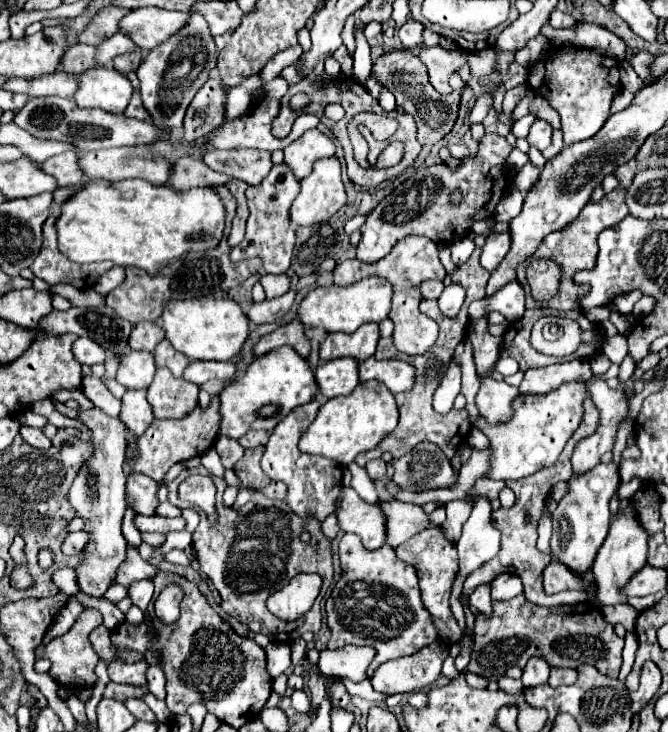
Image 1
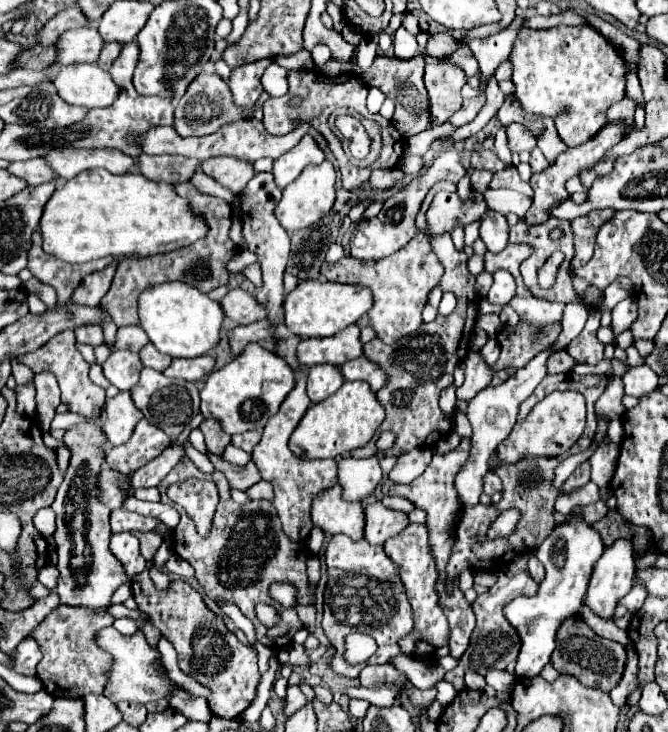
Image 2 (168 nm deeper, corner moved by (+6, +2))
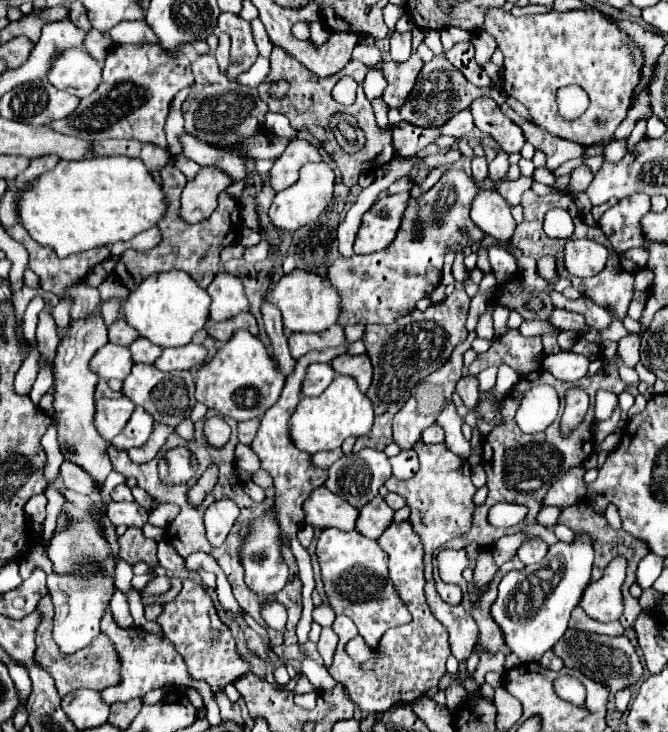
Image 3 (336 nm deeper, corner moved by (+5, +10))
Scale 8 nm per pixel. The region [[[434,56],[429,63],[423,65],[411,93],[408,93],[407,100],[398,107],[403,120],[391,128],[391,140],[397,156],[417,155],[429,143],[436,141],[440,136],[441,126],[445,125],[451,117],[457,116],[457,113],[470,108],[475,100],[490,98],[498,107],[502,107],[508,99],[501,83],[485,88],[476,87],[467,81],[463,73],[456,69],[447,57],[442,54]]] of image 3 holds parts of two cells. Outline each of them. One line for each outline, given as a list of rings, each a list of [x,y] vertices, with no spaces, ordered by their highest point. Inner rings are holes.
[[[434,55],[433,59],[421,68],[416,83],[408,93],[407,100],[399,106],[400,116],[404,121],[417,125],[419,128],[441,128],[451,117],[471,107],[475,100],[490,98],[498,107],[506,103],[507,95],[502,84],[481,88],[467,81],[463,73],[456,69],[444,55]]]
[[[404,120],[392,127],[391,132],[394,151],[396,151],[397,156],[403,157],[417,155],[440,136],[439,128],[419,128]]]

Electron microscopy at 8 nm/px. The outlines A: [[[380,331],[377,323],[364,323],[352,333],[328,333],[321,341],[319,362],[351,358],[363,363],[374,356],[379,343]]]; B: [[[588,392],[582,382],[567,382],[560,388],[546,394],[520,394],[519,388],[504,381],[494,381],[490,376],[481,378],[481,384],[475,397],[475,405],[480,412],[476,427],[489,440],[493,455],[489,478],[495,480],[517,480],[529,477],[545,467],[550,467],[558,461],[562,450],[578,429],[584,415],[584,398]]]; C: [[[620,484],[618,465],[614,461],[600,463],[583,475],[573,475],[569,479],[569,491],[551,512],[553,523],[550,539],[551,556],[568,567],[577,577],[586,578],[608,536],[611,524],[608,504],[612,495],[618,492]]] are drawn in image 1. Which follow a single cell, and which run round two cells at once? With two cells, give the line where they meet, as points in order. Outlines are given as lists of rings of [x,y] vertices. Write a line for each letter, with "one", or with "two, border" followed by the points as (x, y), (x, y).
A: one
B: two, border (520, 395), (512, 402), (512, 415), (505, 422), (493, 425), (481, 418)
C: one

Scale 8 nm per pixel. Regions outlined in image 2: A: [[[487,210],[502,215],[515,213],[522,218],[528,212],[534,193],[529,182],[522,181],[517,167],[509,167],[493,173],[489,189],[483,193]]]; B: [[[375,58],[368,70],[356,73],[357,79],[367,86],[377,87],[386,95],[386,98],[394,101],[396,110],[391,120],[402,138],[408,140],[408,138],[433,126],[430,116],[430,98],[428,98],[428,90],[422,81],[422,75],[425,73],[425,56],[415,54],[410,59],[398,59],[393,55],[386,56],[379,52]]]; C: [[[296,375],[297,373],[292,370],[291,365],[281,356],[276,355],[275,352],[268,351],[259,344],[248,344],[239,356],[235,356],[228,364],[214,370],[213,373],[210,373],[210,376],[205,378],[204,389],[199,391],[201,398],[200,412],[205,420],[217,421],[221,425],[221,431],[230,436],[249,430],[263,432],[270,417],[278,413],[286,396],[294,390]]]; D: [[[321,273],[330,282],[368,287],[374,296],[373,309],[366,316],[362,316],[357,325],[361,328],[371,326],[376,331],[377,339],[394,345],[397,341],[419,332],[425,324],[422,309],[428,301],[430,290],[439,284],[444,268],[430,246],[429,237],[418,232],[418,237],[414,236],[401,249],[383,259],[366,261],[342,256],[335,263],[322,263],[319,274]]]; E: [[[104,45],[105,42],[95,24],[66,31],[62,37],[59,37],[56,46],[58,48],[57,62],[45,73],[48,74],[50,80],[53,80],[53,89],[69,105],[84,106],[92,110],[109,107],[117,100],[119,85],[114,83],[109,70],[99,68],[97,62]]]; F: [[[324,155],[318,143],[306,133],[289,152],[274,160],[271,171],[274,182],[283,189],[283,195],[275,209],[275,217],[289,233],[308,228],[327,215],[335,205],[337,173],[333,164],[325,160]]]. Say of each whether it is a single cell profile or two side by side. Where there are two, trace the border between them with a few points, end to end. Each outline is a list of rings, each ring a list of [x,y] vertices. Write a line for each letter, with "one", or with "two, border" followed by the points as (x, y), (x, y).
A: two, border (489, 188), (510, 188), (526, 194), (531, 199)
B: one
C: one
D: one
E: two, border (96, 62), (71, 62), (65, 64), (56, 73), (53, 80)
F: two, border (324, 160), (319, 163), (310, 163), (283, 189)

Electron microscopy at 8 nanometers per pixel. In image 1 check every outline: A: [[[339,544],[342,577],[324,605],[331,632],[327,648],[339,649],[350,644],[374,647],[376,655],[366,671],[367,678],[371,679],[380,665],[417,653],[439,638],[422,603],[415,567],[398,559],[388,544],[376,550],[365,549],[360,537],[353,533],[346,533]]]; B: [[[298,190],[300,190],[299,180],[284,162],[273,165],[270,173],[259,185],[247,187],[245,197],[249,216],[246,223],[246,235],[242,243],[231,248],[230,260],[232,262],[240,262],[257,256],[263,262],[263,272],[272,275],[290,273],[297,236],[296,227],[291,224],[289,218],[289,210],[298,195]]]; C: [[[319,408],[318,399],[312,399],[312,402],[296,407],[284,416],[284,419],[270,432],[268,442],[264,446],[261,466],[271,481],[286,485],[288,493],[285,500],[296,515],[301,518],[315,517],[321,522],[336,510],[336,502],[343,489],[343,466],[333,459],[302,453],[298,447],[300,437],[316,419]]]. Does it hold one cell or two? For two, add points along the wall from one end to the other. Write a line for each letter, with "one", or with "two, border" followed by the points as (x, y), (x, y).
A: one
B: one
C: one

